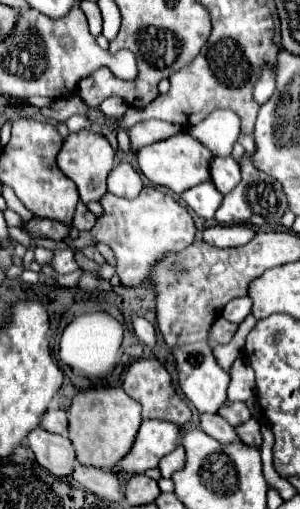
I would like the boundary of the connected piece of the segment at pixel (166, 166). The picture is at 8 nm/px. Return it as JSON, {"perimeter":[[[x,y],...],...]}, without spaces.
{"perimeter":[[[181,132],[175,134],[167,140],[143,146],[137,152],[137,160],[139,160],[139,168],[141,172],[159,186],[167,186],[169,190],[173,190],[175,194],[183,194],[185,190],[211,180],[211,160],[215,158],[215,154],[211,150],[207,150],[207,146],[203,146],[199,140],[195,140],[193,136]]]}

